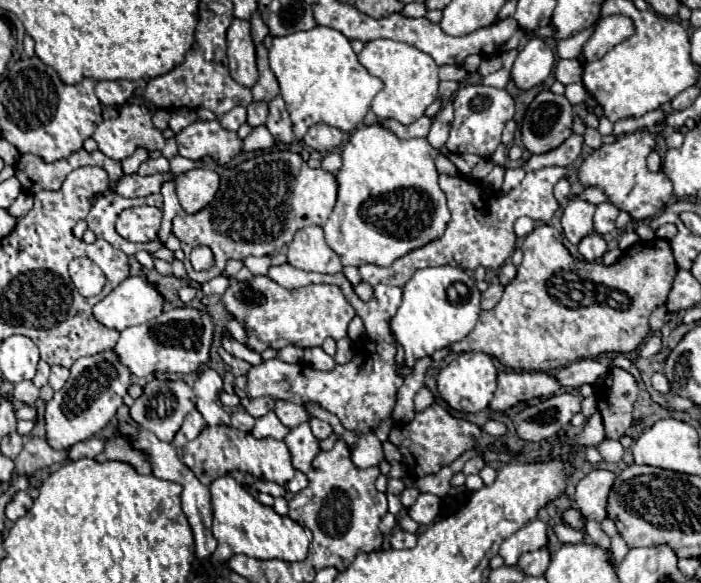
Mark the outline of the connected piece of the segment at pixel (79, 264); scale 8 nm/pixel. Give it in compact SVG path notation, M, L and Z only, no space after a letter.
M87 257L72 260L68 271L73 284L82 296L97 296L103 290L106 282L104 273Z

